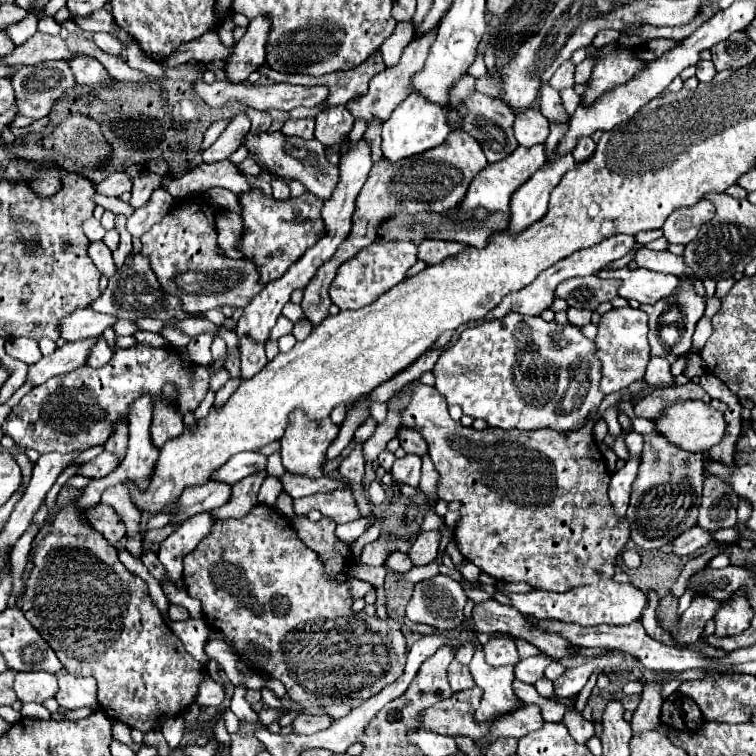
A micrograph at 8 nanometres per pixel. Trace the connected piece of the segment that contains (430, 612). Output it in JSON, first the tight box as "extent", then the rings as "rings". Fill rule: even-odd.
{"extent":[407,575,465,631],"rings":[[[435,575],[415,585],[413,597],[407,603],[407,617],[413,623],[449,631],[463,623],[465,601],[465,591],[457,581],[447,575]]]}

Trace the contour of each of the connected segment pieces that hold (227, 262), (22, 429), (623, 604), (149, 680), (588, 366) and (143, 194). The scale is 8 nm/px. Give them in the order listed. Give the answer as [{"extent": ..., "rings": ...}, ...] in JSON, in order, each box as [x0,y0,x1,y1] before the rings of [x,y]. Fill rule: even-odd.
[{"extent":[141,197,265,313],"rings":[[[201,197],[195,199],[197,205],[193,205],[193,213],[191,211],[169,211],[157,225],[153,225],[143,237],[143,249],[141,255],[149,259],[153,273],[157,275],[157,281],[161,283],[161,287],[165,289],[165,293],[175,295],[181,299],[181,307],[187,313],[205,313],[209,309],[215,307],[247,307],[251,297],[255,297],[255,293],[259,293],[259,289],[263,289],[265,283],[259,281],[259,271],[253,259],[231,259],[227,255],[223,255],[219,251],[219,243],[217,243],[217,227],[215,227],[215,207],[207,205],[207,201],[203,201]]]},{"extent":[3,345,209,453],"rings":[[[149,345],[117,349],[115,359],[101,369],[75,369],[33,387],[9,413],[3,423],[3,433],[9,435],[19,447],[29,447],[39,453],[69,453],[103,445],[103,441],[107,441],[107,433],[111,433],[111,421],[115,421],[115,417],[125,417],[127,405],[135,401],[135,397],[151,393],[159,399],[161,387],[169,381],[179,389],[177,401],[181,413],[195,411],[209,389],[207,367],[195,365],[195,381],[191,381],[173,349],[155,349]]]},{"extent":[511,579,647,627],"rings":[[[613,579],[599,581],[597,585],[583,585],[573,587],[567,593],[553,593],[553,591],[531,591],[531,593],[511,593],[511,605],[521,613],[531,613],[539,619],[559,619],[565,623],[577,623],[583,627],[593,625],[629,625],[641,619],[643,609],[647,607],[647,595],[635,585],[623,585]]]},{"extent":[19,487,203,733],"rings":[[[63,487],[55,499],[55,507],[57,507],[57,513],[55,517],[47,523],[43,523],[43,527],[39,529],[39,533],[35,535],[33,543],[31,543],[31,551],[29,551],[29,557],[33,561],[33,569],[29,571],[29,579],[27,579],[27,587],[25,587],[25,593],[23,597],[19,599],[19,609],[23,611],[23,615],[27,617],[27,621],[31,621],[31,625],[41,633],[41,637],[51,645],[51,649],[57,653],[59,661],[63,663],[63,667],[71,673],[71,675],[77,675],[77,677],[93,677],[97,679],[97,687],[99,687],[99,705],[101,709],[113,717],[115,721],[121,721],[125,723],[127,727],[135,727],[135,729],[141,729],[143,733],[149,731],[149,729],[161,729],[161,725],[169,719],[169,717],[175,717],[179,715],[183,709],[187,709],[193,701],[195,701],[195,695],[197,695],[197,685],[199,681],[203,679],[203,667],[185,651],[181,639],[177,635],[171,633],[171,629],[165,625],[159,609],[155,607],[155,603],[149,599],[149,593],[147,593],[147,585],[141,577],[133,575],[131,571],[127,571],[127,567],[117,559],[117,549],[97,531],[89,525],[89,521],[85,519],[87,515],[87,509],[85,507],[79,507],[77,505],[77,499],[81,497],[79,495],[81,489],[75,489],[75,487]]]},{"extent":[433,313,603,429],"rings":[[[507,313],[501,319],[489,319],[481,325],[467,327],[459,335],[457,343],[439,357],[433,367],[433,375],[435,389],[451,405],[459,405],[465,415],[485,419],[491,427],[501,429],[579,429],[587,423],[587,417],[595,413],[603,399],[599,389],[601,361],[597,357],[595,341],[587,339],[579,325],[561,325],[557,321],[545,321],[541,317],[519,313]]]},{"extent":[129,171,171,209],"rings":[[[143,171],[137,179],[133,179],[133,195],[131,195],[129,205],[133,205],[135,209],[143,207],[149,201],[151,193],[161,187],[161,181],[165,177],[171,177],[171,175],[169,173],[159,175],[159,173],[153,173],[153,171]]]}]

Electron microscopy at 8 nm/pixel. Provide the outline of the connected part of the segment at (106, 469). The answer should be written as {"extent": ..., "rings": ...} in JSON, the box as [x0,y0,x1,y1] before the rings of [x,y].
{"extent":[79,451,119,479],"rings":[[[103,451],[103,453],[97,455],[93,461],[81,465],[79,473],[81,473],[81,475],[87,475],[87,477],[91,477],[91,479],[99,479],[99,477],[111,473],[111,471],[117,469],[117,467],[119,467],[119,457],[117,457],[115,453]]]}

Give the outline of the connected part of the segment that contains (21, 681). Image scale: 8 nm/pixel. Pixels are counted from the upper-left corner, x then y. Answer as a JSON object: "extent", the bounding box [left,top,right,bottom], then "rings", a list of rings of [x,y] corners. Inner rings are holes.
{"extent":[15,673,59,703],"rings":[[[17,673],[15,675],[15,693],[19,701],[35,701],[43,703],[51,697],[55,697],[55,691],[59,689],[57,677],[51,673]]]}

